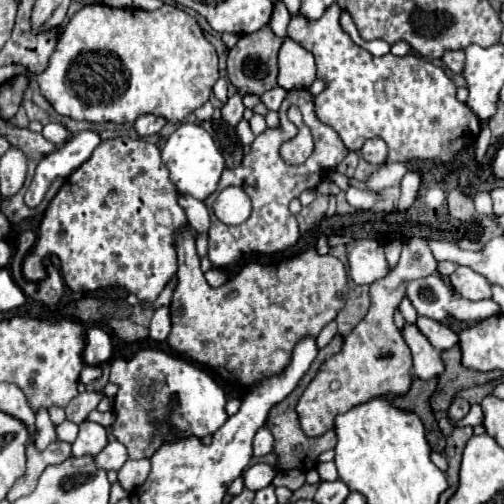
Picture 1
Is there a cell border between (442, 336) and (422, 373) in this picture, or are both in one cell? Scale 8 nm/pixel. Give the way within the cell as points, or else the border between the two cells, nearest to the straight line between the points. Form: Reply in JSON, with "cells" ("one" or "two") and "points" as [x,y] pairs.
{"cells":"two","points":[[415,324],[420,333],[434,346],[434,349],[441,352]]}

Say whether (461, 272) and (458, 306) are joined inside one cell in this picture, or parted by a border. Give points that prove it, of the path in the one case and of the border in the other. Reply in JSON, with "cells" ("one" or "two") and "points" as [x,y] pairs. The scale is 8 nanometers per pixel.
{"cells":"two","points":[[448,283],[450,284],[451,288],[455,290],[455,292],[458,292],[459,296],[464,297],[464,299],[470,301],[481,301],[492,298]]}

